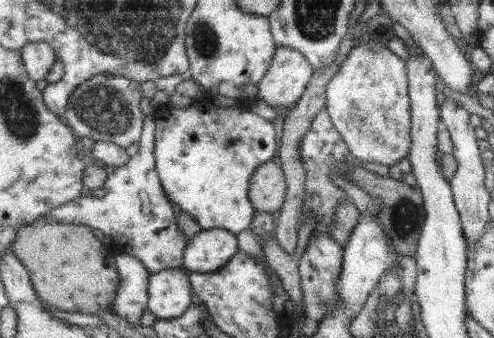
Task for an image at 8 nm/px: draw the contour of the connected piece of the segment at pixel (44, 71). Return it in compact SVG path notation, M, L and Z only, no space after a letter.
M44 41L28 43L28 46L20 49L20 54L27 67L28 75L39 82L47 78L48 72L55 65L58 58L56 50Z

